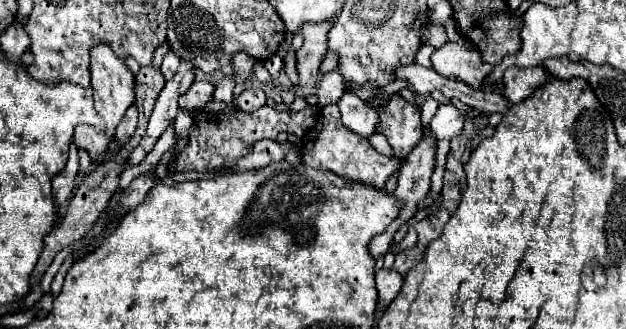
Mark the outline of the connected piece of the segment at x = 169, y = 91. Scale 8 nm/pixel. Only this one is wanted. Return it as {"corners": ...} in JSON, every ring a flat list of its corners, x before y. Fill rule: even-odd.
{"corners":[[182,61,176,75,166,81,164,89,160,91,158,99,156,99,156,107,152,111,152,117,148,121,148,129,146,129,146,135,142,137,142,141,138,143,138,147,134,147,128,155,128,161,124,163,124,169,126,167,134,167,138,165,150,151,152,147,156,145,158,137,168,129,170,123,174,123,176,115,178,115,178,97,182,93,188,91,188,87,194,83,194,67,192,63,188,61]]}

